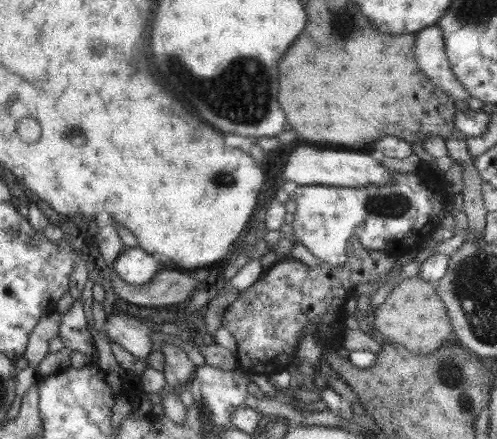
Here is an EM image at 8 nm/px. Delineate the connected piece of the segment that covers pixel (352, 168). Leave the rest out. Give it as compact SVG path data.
M297 146L289 154L283 168L283 180L291 181L296 186L334 186L367 187L369 185L388 185L392 183L390 171L382 167L370 154L357 152L335 152L335 150L315 150L307 146Z

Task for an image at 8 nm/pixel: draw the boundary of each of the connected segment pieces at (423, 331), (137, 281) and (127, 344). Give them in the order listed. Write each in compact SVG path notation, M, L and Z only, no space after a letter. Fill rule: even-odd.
M419 276L399 282L388 293L374 311L373 324L380 341L399 344L415 355L427 355L443 343L453 340L444 304L435 293L433 284L419 279Z
M123 247L117 260L113 261L109 267L123 282L141 286L141 284L147 284L155 272L160 271L159 261L138 247Z
M106 314L103 331L106 336L117 346L129 352L134 358L145 363L145 358L151 354L154 345L149 333L155 328L150 323L145 323L125 314Z

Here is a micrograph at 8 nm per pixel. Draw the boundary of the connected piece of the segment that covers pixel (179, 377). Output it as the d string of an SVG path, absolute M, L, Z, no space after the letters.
M159 343L158 346L164 357L162 374L166 384L173 388L180 388L181 384L186 385L196 366L187 358L183 350L164 343Z

